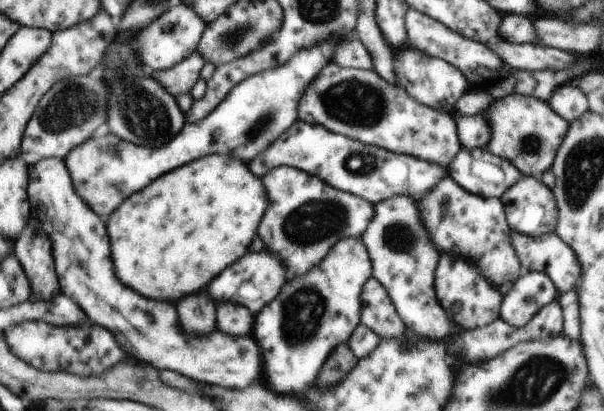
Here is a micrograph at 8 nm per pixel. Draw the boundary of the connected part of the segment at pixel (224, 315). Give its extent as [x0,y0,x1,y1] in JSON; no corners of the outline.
[217,303,255,337]

